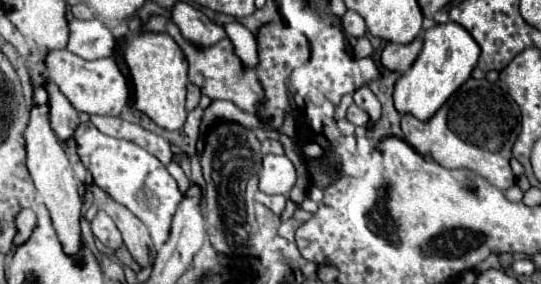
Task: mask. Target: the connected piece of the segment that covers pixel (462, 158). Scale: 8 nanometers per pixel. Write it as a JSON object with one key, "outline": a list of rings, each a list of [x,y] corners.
{"outline":[[[471,77],[463,85],[467,87],[459,87],[429,121],[419,121],[409,113],[401,115],[401,129],[405,139],[423,157],[433,159],[447,169],[471,169],[497,189],[507,191],[511,185],[515,185],[509,159],[511,147],[521,129],[519,107],[507,91],[495,87],[495,83],[489,83],[487,79],[477,81]]]}

